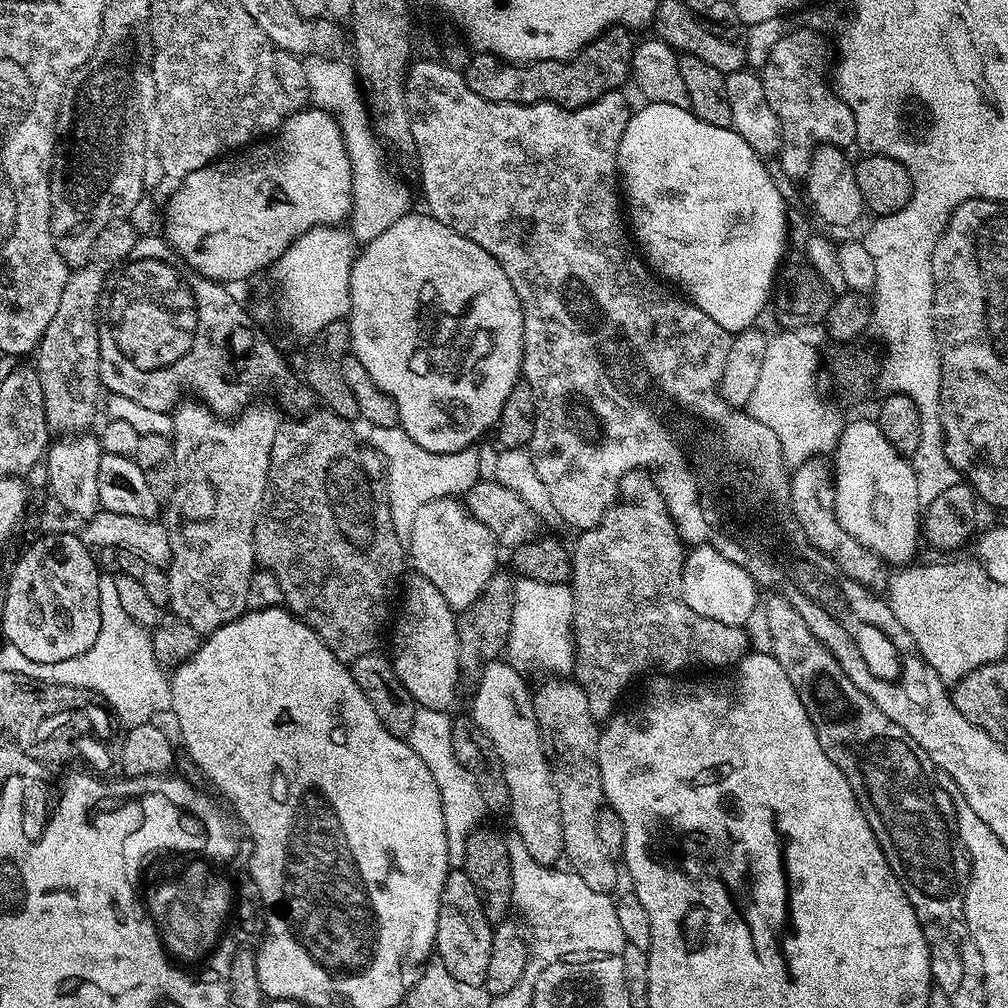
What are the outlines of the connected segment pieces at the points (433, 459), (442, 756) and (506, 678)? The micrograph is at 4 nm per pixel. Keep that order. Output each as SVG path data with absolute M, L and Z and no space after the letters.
M397 426L394 428L372 428L366 436L367 443L375 448L386 465L386 487L388 489L388 505L392 508L392 521L397 532L407 534L414 526L412 512L418 514L416 504L420 500L428 502L428 496L442 498L440 492L447 496L459 497L456 488L464 489L464 484L474 486L482 479L480 472L479 447L463 448L454 454L434 454L430 450L422 450L410 434Z
M417 710L414 714L414 726L410 726L410 734L406 739L414 754L418 754L422 762L426 762L430 775L434 777L434 786L438 786L438 794L442 802L442 818L446 822L448 863L452 866L460 866L464 863L468 836L473 830L481 827L483 820L480 819L486 816L486 809L477 787L474 786L474 779L455 757L451 734L452 723L453 717L447 711Z
M500 658L486 665L475 685L476 697L472 700L470 717L489 736L501 760L510 788L510 815L516 827L513 828L515 835L519 836L522 846L530 850L534 862L552 866L564 854L562 810L558 806L556 784L552 781L550 756L532 709L532 692L520 676L523 676L521 669Z

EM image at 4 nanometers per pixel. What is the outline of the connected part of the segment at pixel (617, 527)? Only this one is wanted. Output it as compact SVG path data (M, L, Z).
M637 470L629 472L622 481L622 496L619 502L609 508L608 513L598 522L598 526L585 528L579 533L576 545L571 545L572 553L572 578L570 587L572 597L576 603L576 613L572 615L572 646L576 650L576 663L574 665L574 679L580 685L580 689L586 694L586 702L590 702L590 714L598 722L607 721L608 717L617 711L616 703L620 700L620 695L639 678L643 672L648 672L651 668L661 668L664 674L684 674L687 668L720 668L716 670L728 670L740 663L740 659L749 651L748 636L745 629L740 626L726 626L722 622L714 622L714 618L702 618L702 614L694 614L690 606L686 606L684 601L684 591L682 590L682 570L684 569L684 558L686 555L685 541L681 540L680 533L676 530L676 521L668 512L664 500L660 497L660 492L654 487L653 481L648 480L643 471Z

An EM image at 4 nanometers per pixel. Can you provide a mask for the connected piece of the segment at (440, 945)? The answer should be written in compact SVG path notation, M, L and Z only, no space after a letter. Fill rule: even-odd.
M463 870L449 871L442 886L434 952L446 970L458 978L458 982L466 982L466 986L484 987L486 969L490 963L493 927L482 910L480 895L471 878Z

